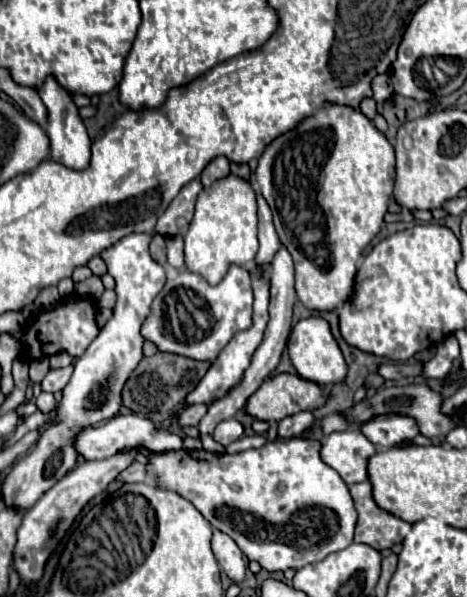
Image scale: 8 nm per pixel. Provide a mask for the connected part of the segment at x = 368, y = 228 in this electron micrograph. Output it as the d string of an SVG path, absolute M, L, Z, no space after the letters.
M324 102L312 116L306 116L296 128L280 134L266 146L258 158L256 184L274 214L274 228L282 246L292 254L300 302L310 310L334 310L350 298L356 262L384 222L394 188L394 148L360 110Z

